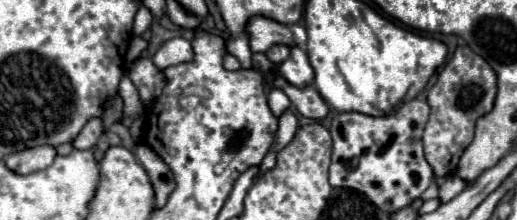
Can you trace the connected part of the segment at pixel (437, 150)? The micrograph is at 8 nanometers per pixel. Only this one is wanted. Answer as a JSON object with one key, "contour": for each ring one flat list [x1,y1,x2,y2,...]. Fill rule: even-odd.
{"contour":[[458,45,452,59,442,67,434,87,428,93,428,105,432,111,424,127,424,153,428,163,432,163,436,177,456,173,464,149,472,143,476,119,492,109,494,99,496,73,468,45]]}

